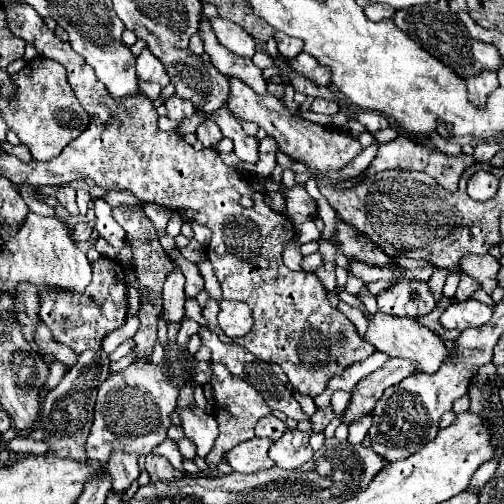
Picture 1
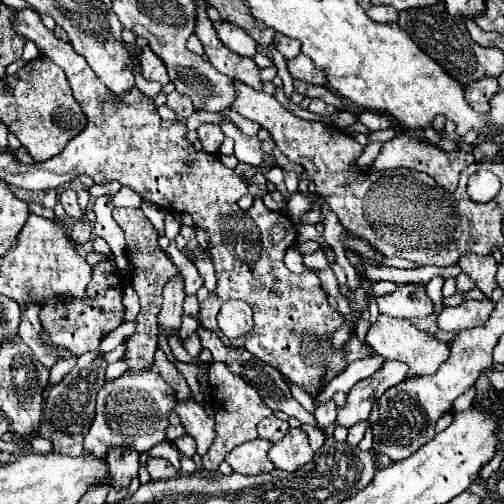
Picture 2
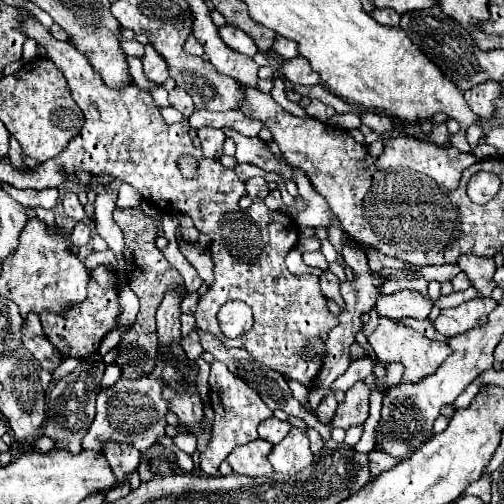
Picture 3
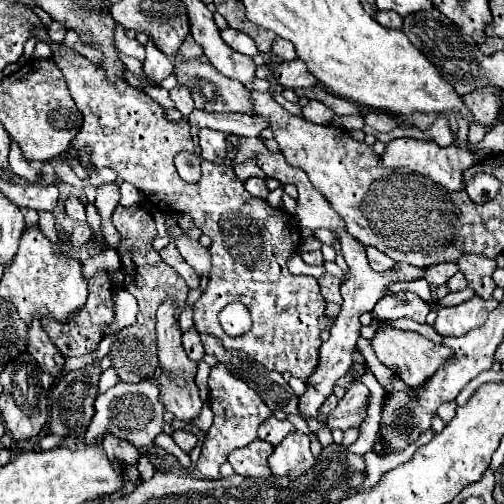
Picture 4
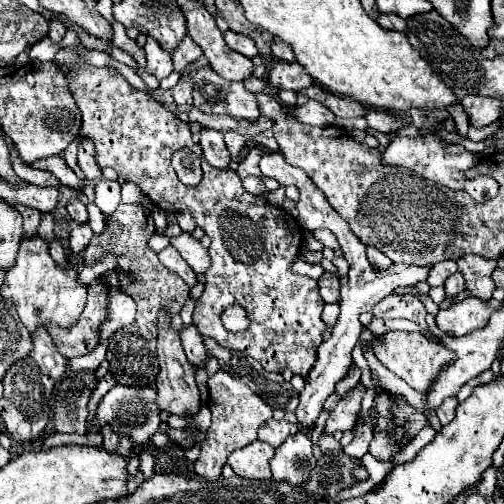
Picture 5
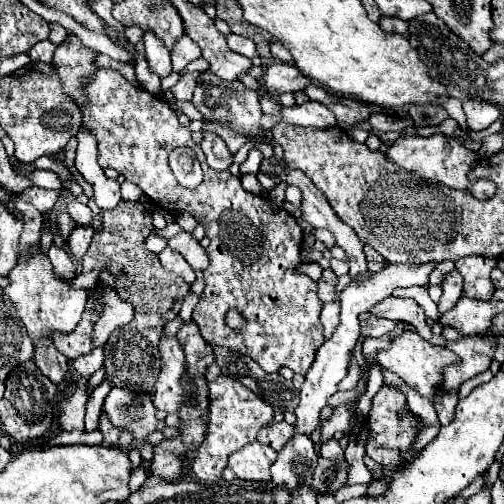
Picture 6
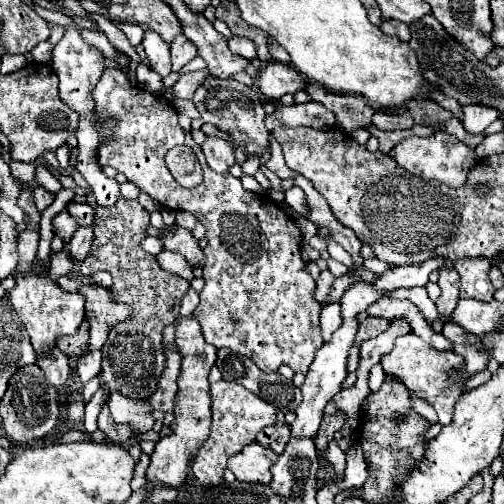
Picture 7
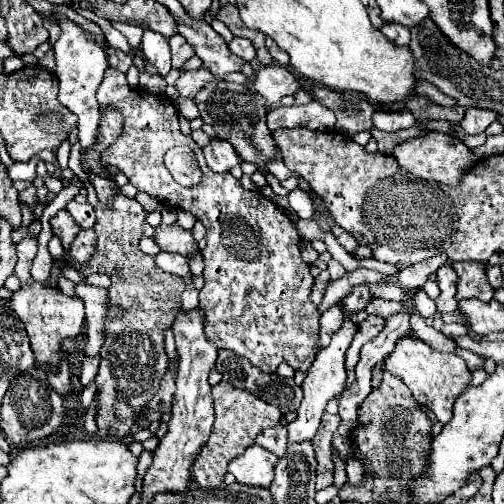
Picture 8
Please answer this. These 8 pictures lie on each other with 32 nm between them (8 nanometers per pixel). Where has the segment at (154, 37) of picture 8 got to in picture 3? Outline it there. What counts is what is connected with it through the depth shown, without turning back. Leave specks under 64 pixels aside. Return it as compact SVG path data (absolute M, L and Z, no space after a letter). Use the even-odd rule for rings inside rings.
M144 46L144 56L142 56L142 64L144 64L144 74L148 80L156 82L156 84L164 84L168 80L168 64L164 62L164 58L150 46Z

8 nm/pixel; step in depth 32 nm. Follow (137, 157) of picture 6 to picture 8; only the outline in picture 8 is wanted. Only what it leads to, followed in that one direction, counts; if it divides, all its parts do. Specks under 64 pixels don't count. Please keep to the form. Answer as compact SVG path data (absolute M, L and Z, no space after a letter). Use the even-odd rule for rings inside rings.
M108 68L104 72L102 84L96 90L96 100L100 110L118 110L122 112L124 126L120 136L114 144L110 144L102 152L102 164L104 166L116 166L120 172L128 176L128 180L142 192L150 194L158 202L162 202L168 208L188 210L192 212L204 226L206 226L206 250L202 250L204 256L204 288L200 290L200 310L204 314L204 332L208 342L212 342L216 348L232 350L234 354L246 356L256 368L262 368L262 372L276 372L278 364L286 362L294 370L308 372L312 364L312 356L316 356L316 350L320 348L320 334L318 334L318 306L310 300L310 292L314 286L314 278L308 272L308 264L300 258L300 234L294 226L294 222L280 210L270 198L266 198L260 192L244 190L240 180L234 178L230 172L216 174L206 166L206 160L202 156L202 148L192 144L190 136L184 136L178 126L178 112L174 104L164 94L152 94L142 88L130 88L126 74ZM178 144L194 146L194 154L198 158L198 164L202 168L202 182L194 188L182 188L168 168L164 166L164 154Z

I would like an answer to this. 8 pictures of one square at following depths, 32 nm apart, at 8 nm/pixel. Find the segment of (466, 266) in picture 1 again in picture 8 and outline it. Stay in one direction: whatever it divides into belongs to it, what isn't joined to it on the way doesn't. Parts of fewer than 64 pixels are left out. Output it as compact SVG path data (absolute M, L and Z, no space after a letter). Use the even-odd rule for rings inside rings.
M452 262L452 268L458 274L458 292L456 298L478 298L490 302L494 288L486 278L486 262Z

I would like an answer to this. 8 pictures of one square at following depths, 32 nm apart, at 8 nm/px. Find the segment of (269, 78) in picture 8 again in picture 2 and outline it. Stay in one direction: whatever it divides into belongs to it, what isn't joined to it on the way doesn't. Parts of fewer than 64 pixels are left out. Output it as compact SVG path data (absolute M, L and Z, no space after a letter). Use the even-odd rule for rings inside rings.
M298 54L296 58L288 60L288 70L292 74L292 78L300 78L304 82L310 82L310 84L318 84L318 86L324 86L328 80L326 80L326 74L314 66L312 58L308 60L308 56L304 54Z

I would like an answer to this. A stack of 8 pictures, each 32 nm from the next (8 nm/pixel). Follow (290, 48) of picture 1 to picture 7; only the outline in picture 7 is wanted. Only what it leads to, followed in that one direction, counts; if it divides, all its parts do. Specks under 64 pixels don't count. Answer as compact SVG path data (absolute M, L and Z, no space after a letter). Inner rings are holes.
M272 42L272 44L270 44L270 56L272 56L272 60L276 60L276 62L290 64L288 52L284 52L284 48L282 48L278 42Z

